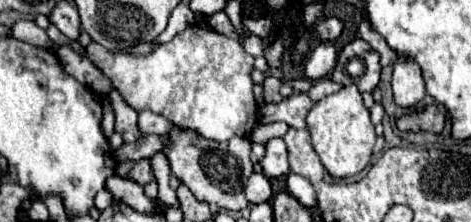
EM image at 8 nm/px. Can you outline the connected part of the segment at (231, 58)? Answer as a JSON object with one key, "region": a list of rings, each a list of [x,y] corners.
{"region":[[[189,26],[147,56],[115,54],[95,42],[85,50],[89,60],[111,80],[135,112],[151,110],[169,118],[173,124],[193,128],[197,134],[219,142],[231,136],[249,136],[259,122],[259,106],[251,80],[253,56],[237,40],[211,28]]]}

